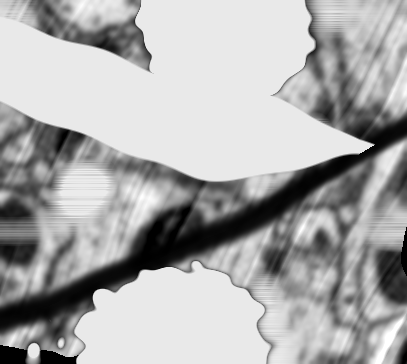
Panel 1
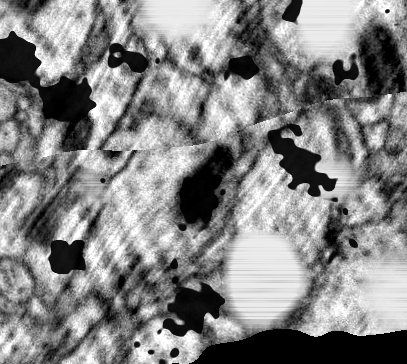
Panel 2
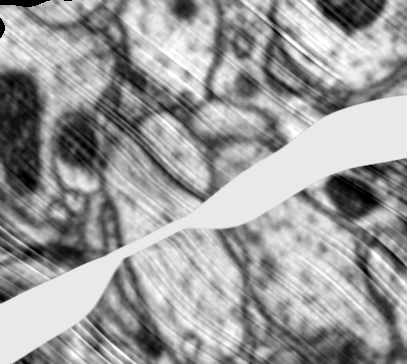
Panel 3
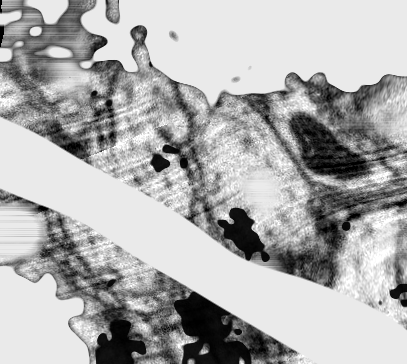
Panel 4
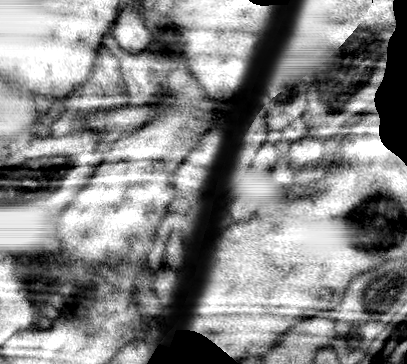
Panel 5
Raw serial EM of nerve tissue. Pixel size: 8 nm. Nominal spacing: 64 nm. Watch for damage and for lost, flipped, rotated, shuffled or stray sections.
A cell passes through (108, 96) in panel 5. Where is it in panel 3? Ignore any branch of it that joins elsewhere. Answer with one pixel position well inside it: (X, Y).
(280, 70)

